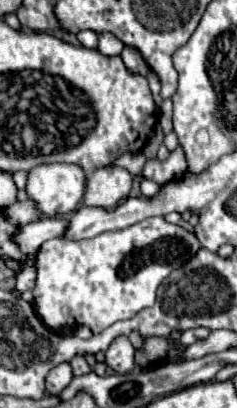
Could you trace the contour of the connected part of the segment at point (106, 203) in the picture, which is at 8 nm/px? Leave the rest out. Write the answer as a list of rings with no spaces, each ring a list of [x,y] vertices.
[[[118,166],[98,168],[86,180],[82,206],[100,206],[112,210],[122,200],[128,198],[130,188],[132,188],[132,174],[128,170]]]

